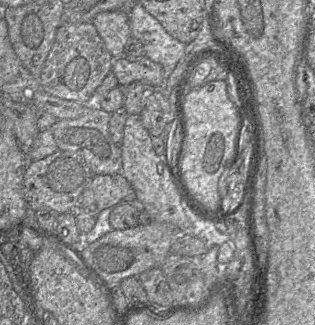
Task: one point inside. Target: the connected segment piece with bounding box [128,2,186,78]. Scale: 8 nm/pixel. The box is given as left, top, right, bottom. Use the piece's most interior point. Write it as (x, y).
(160, 47)

